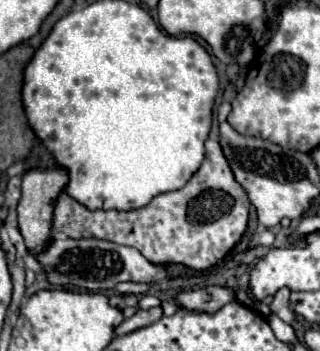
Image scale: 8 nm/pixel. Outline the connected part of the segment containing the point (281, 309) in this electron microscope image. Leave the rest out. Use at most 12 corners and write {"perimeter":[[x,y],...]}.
{"perimeter":[[280,289],[270,303],[270,311],[291,324],[295,316],[288,307],[288,289]]}

